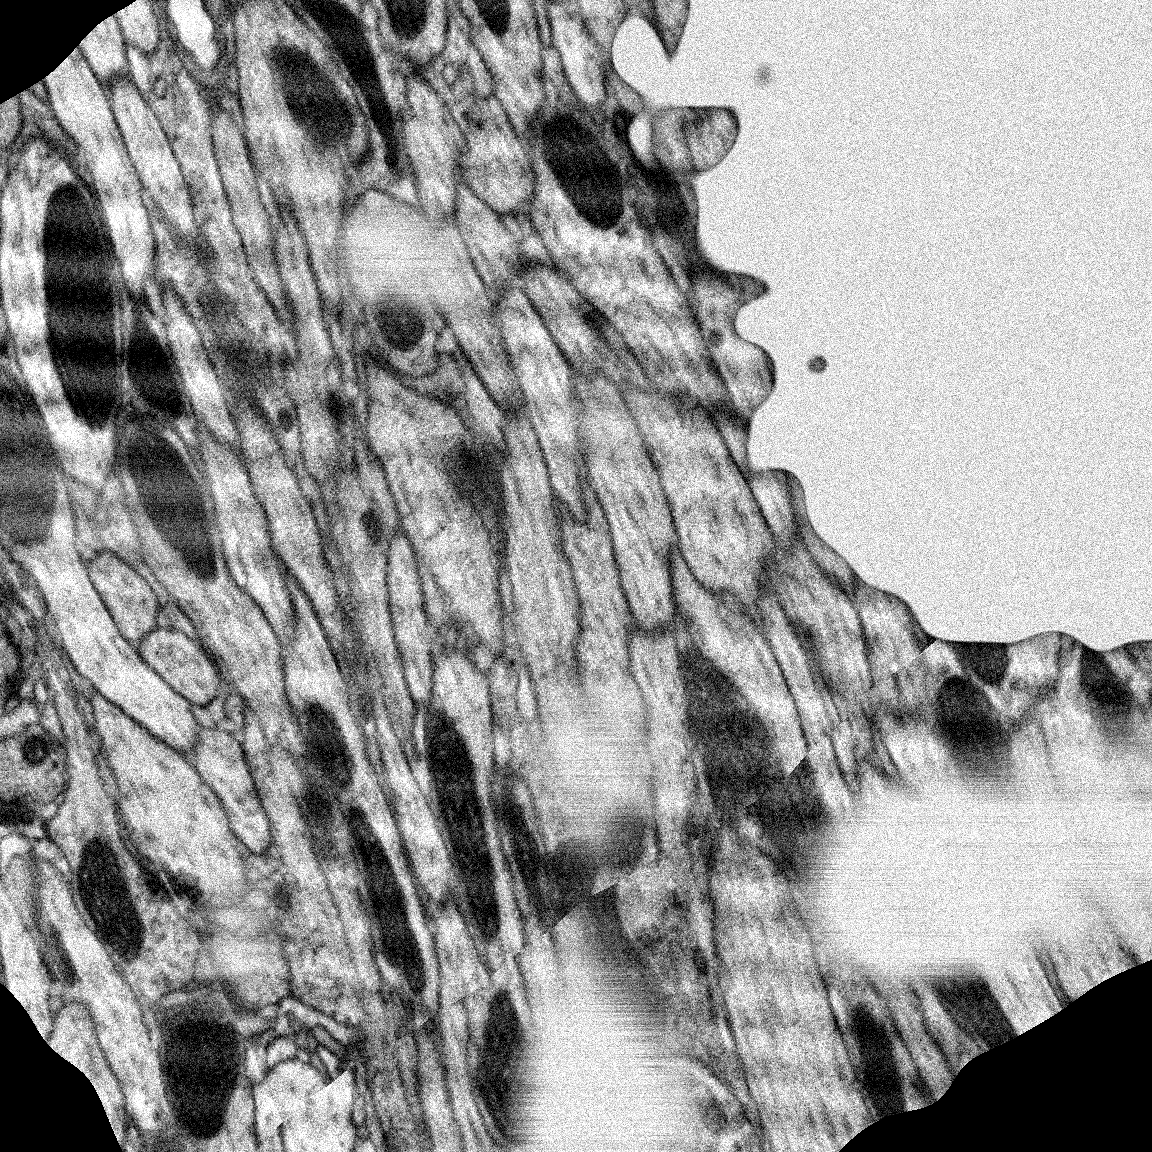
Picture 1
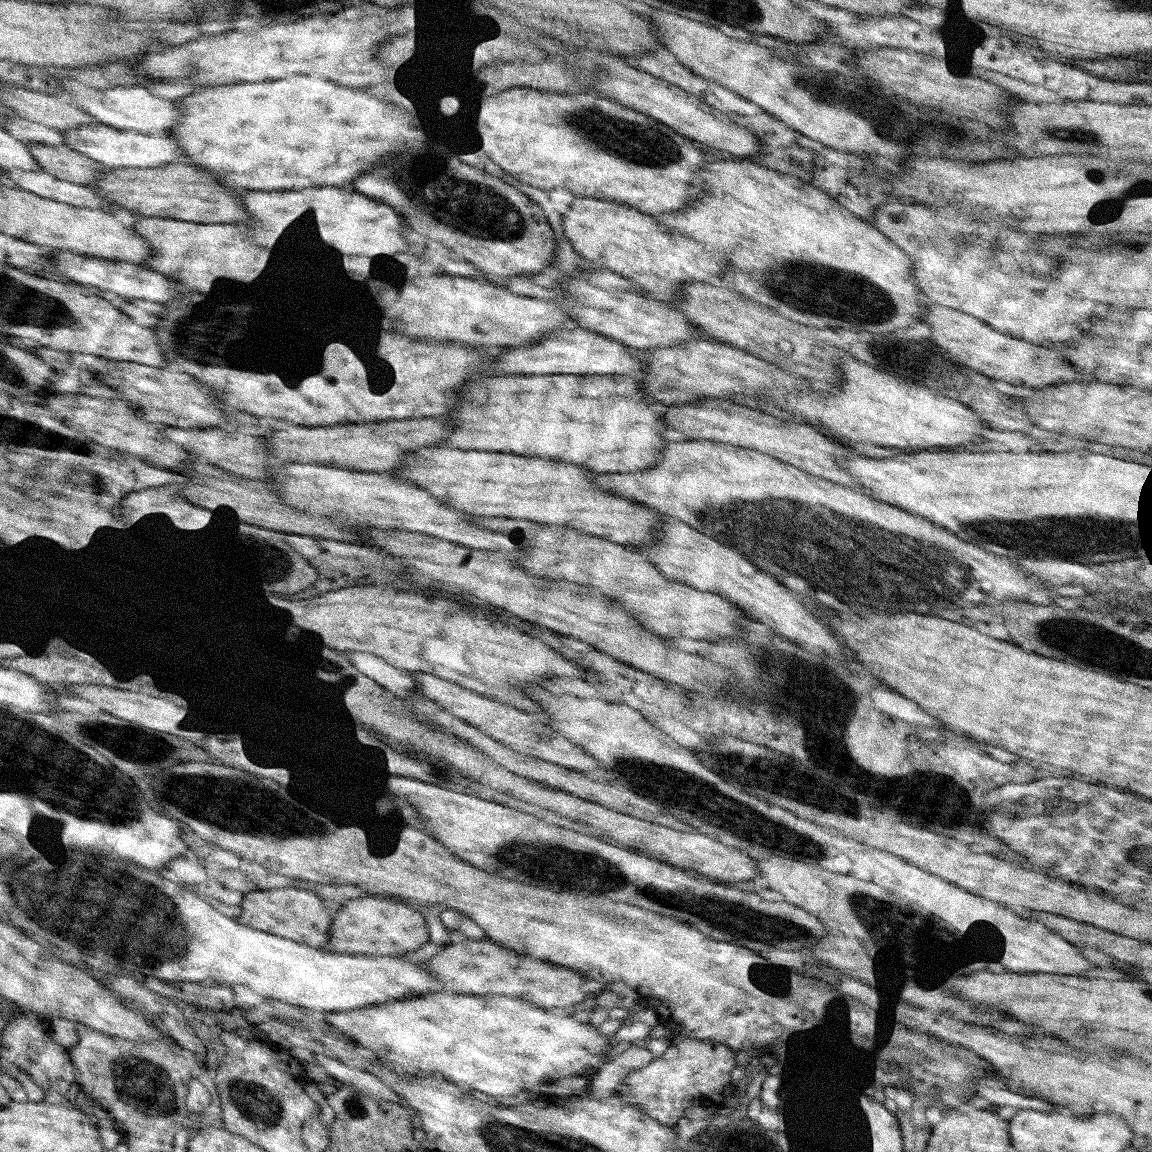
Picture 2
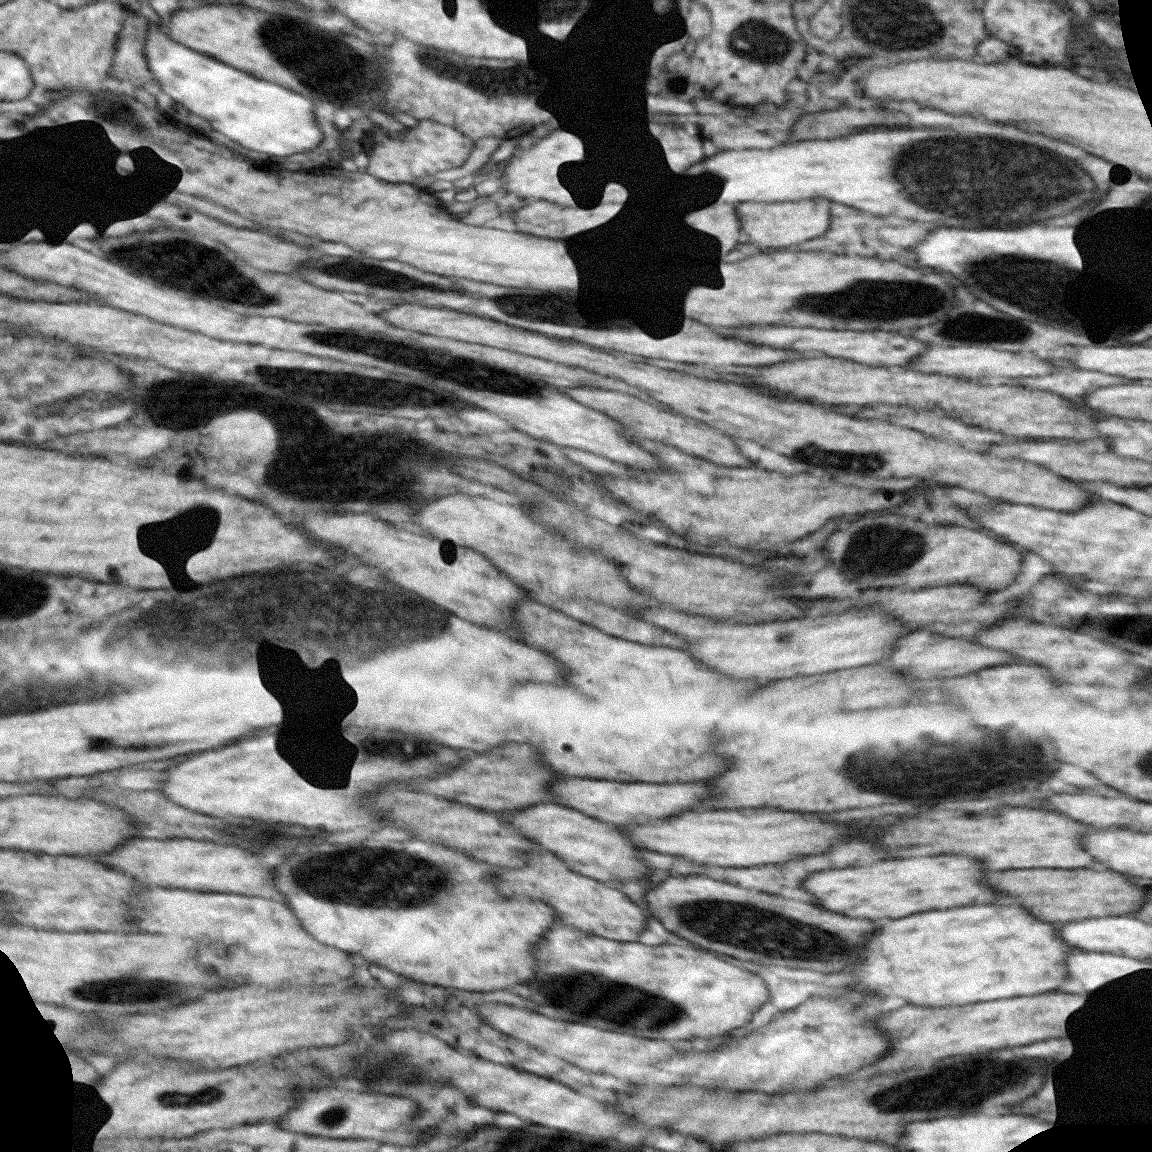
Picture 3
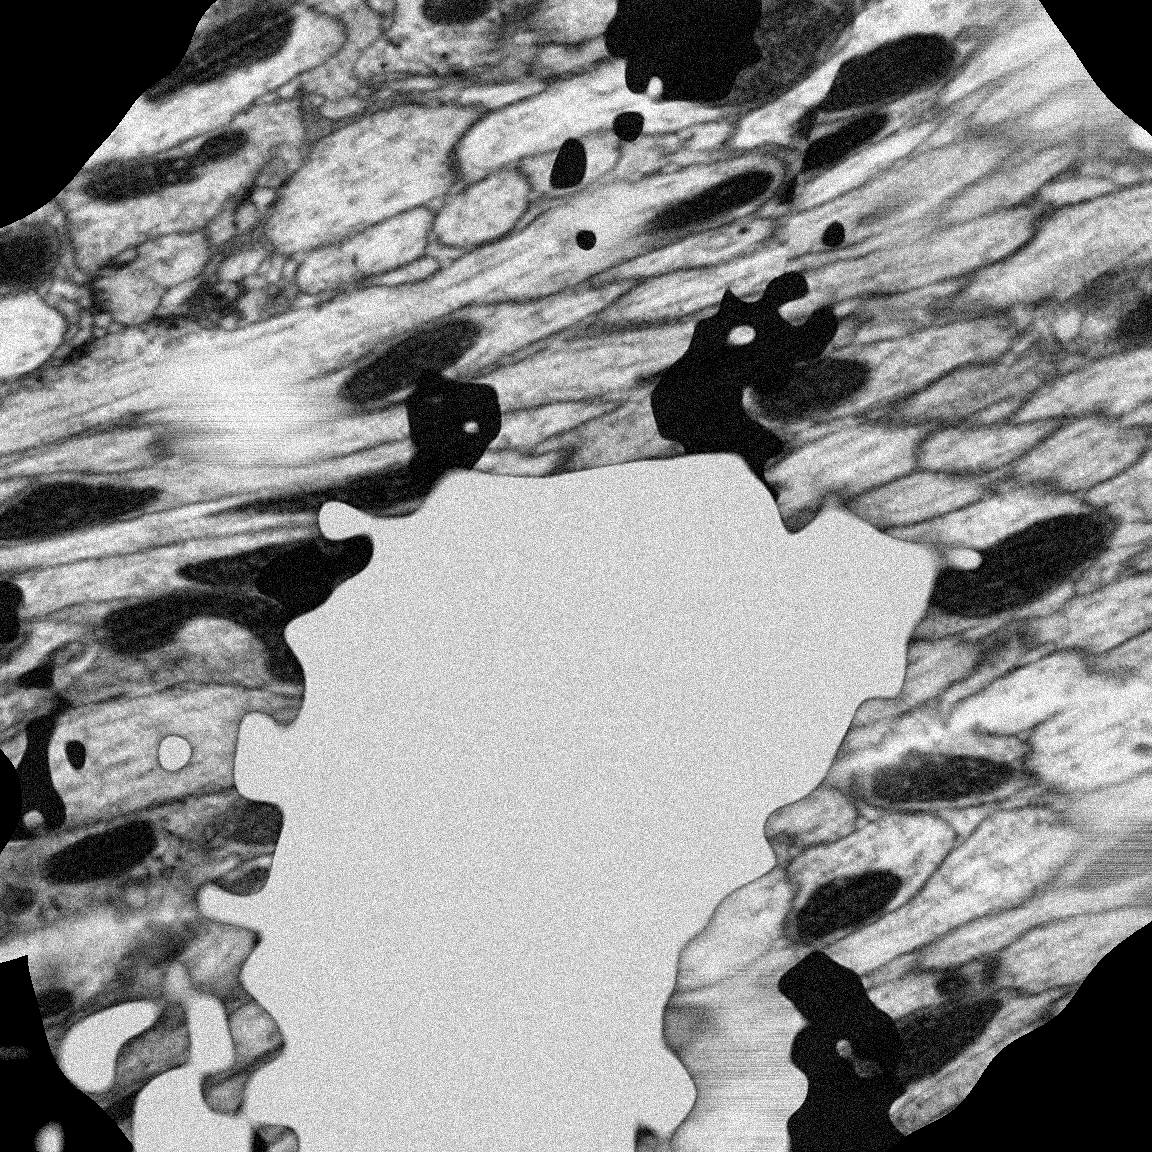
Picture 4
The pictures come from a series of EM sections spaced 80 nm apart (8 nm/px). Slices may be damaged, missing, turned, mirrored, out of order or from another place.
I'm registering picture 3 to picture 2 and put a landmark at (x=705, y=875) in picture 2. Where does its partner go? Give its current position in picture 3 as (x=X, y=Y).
(x=414, y=310)

